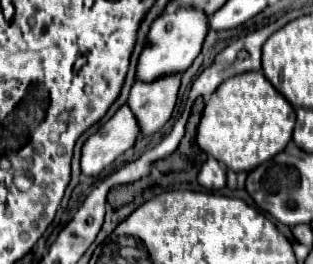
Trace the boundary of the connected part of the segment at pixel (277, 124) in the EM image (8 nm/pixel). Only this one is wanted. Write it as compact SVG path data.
M257 71L243 73L243 75L235 75L235 77L227 79L225 83L221 83L219 89L207 101L199 129L197 129L197 145L205 153L211 153L221 165L229 167L231 171L247 171L249 173L255 167L259 167L261 163L265 163L267 159L273 159L279 151L283 151L283 147L287 147L287 143L291 141L291 135L293 135L293 127L295 127L295 109L267 81L267 77L261 71L259 73Z

